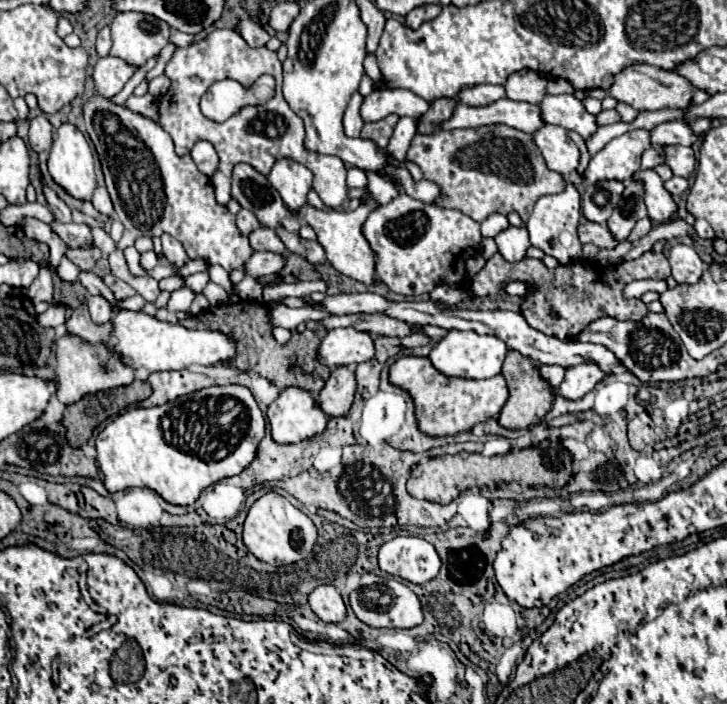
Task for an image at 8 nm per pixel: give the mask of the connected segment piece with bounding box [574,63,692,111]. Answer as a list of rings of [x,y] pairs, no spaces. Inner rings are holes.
[[[640,63],[640,65],[630,65],[630,67],[626,67],[626,71],[620,71],[618,75],[614,75],[614,83],[606,91],[602,91],[600,87],[594,87],[594,91],[576,89],[574,95],[578,99],[584,99],[586,95],[596,97],[596,99],[614,97],[616,101],[628,103],[636,111],[656,111],[656,109],[664,109],[664,107],[688,107],[688,103],[692,99],[692,85],[690,85],[690,81],[686,81],[684,77],[680,77],[676,73],[658,71],[658,67]]]

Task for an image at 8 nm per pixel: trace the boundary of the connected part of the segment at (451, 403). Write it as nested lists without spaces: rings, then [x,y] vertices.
[[[406,355],[396,359],[390,367],[388,379],[392,385],[410,393],[414,401],[418,429],[430,437],[444,437],[444,435],[470,431],[474,425],[488,421],[490,417],[496,417],[508,399],[508,387],[502,375],[482,381],[462,379],[462,377],[448,379],[446,375],[434,369],[428,357]]]

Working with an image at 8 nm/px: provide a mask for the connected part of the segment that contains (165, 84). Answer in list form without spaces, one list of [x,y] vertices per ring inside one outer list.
[[[160,75],[148,83],[148,93],[154,97],[160,97],[168,91],[168,87],[170,87],[170,79],[166,75]]]

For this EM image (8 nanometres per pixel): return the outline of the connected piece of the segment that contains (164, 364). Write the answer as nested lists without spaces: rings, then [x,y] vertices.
[[[120,311],[118,315],[114,315],[112,325],[118,339],[118,345],[112,351],[120,353],[126,365],[146,373],[170,369],[178,371],[190,365],[214,365],[218,361],[228,361],[234,357],[234,343],[220,331],[186,329],[170,321],[158,321],[156,317],[150,317],[142,311]]]

